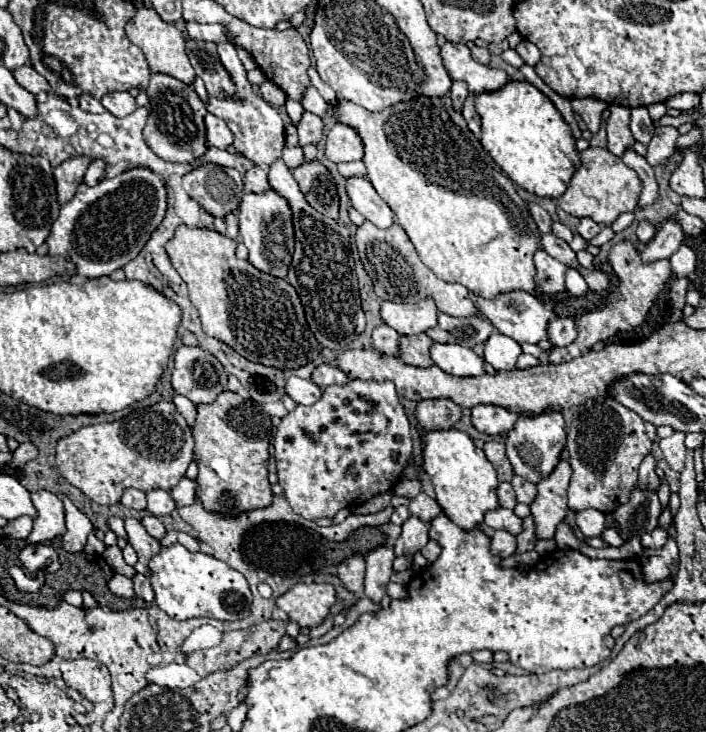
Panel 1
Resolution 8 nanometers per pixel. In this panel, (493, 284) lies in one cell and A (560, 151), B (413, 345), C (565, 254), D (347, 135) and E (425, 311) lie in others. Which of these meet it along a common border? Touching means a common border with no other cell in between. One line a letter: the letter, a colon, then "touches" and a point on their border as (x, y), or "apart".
A: touches (487, 151)
B: apart
C: touches (539, 241)
D: touches (356, 135)
E: apart

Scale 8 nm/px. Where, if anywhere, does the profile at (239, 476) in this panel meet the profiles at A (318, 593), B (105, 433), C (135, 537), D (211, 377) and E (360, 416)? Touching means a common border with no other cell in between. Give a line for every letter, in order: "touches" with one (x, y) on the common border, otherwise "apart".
A: apart
B: touches (194, 442)
C: apart
D: touches (213, 401)
E: touches (270, 442)

